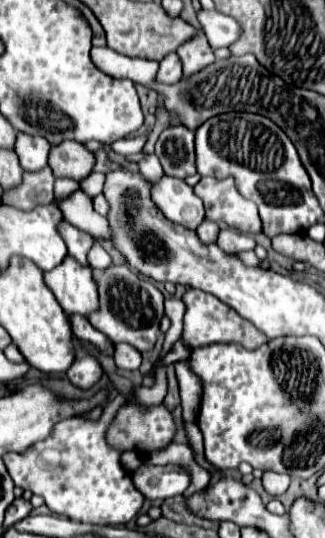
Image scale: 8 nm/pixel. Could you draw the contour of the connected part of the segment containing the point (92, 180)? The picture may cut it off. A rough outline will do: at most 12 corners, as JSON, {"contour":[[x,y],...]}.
{"contour":[[93,174],[83,182],[89,196],[101,192],[105,174]]}

